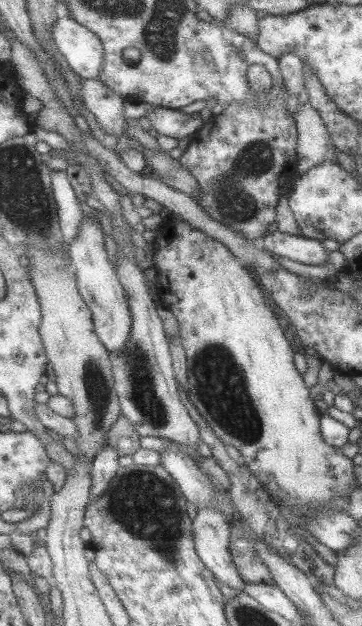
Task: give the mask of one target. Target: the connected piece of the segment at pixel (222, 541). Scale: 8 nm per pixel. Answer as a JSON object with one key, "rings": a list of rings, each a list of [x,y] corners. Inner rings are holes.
{"rings":[[[212,506],[198,509],[192,521],[195,550],[200,560],[219,582],[242,593],[248,583],[240,576],[232,561],[231,527],[228,518]]]}

